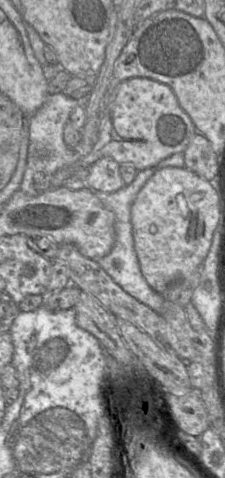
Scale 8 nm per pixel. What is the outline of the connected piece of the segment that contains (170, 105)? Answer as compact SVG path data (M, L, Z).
M150 78L127 79L118 86L114 99L106 106L99 124L98 139L91 151L73 165L34 183L41 190L36 193L41 194L64 186L74 177L75 169L90 168L104 157L110 157L119 164L131 165L138 171L154 167L175 153L183 153L196 132L191 118L181 108L168 85Z

